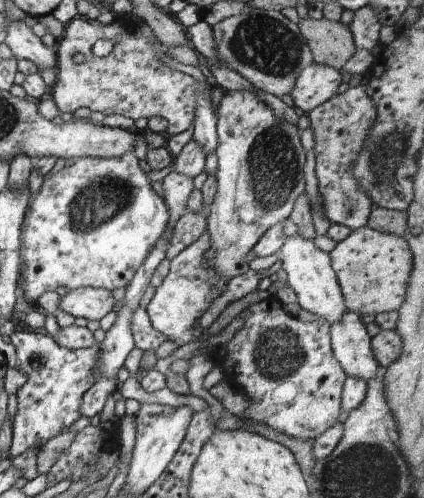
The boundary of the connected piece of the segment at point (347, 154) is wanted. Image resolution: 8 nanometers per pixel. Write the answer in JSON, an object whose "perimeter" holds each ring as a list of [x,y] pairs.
{"perimeter":[[[359,84],[350,87],[342,94],[318,105],[306,114],[311,121],[315,139],[315,172],[318,179],[319,193],[324,197],[325,215],[332,224],[343,225],[355,230],[368,223],[372,211],[372,199],[364,193],[354,177],[354,163],[364,147],[364,139],[368,137],[370,127],[374,125],[378,111],[374,101],[368,97],[366,86]]]}

